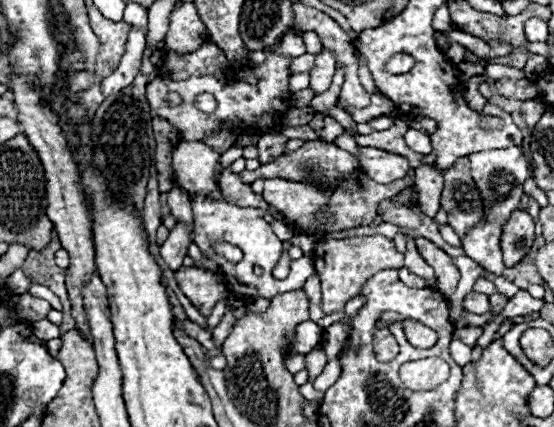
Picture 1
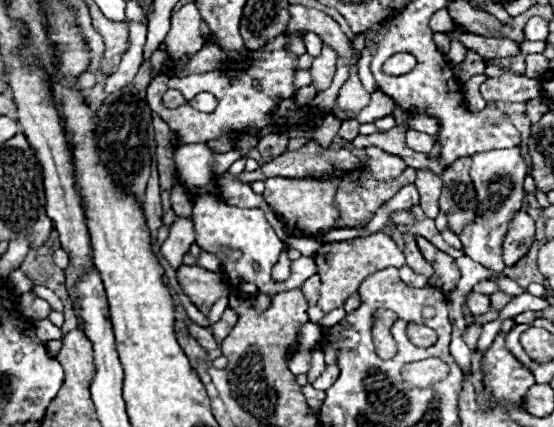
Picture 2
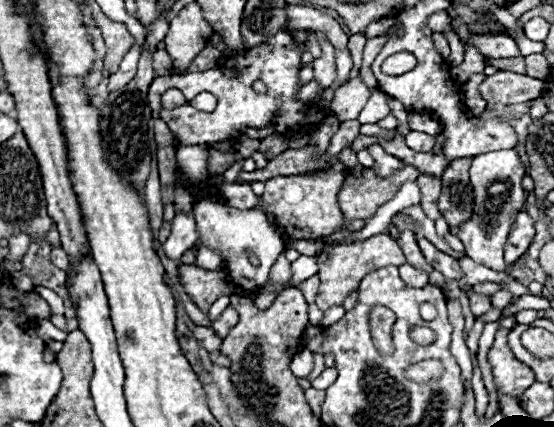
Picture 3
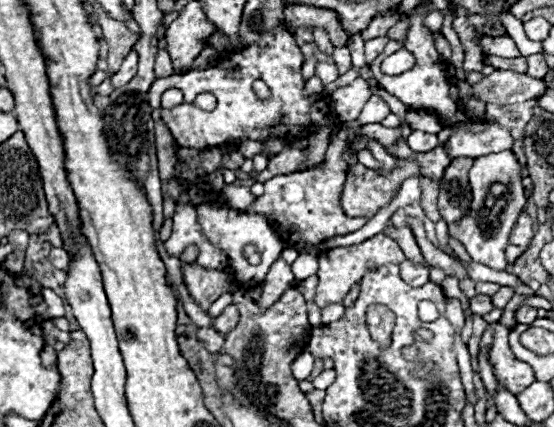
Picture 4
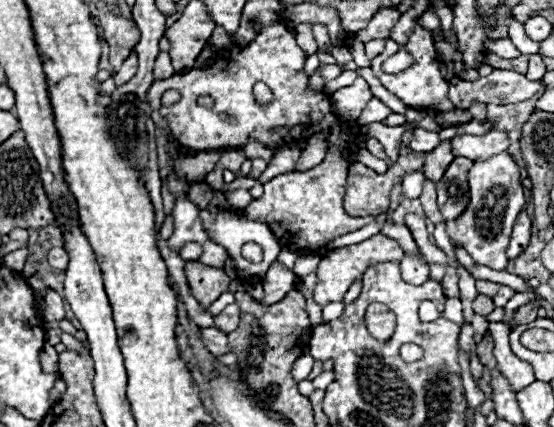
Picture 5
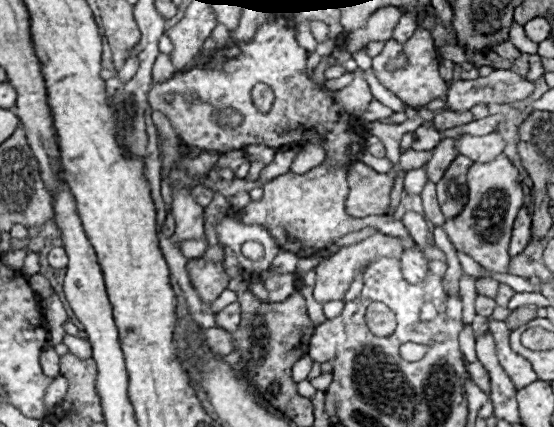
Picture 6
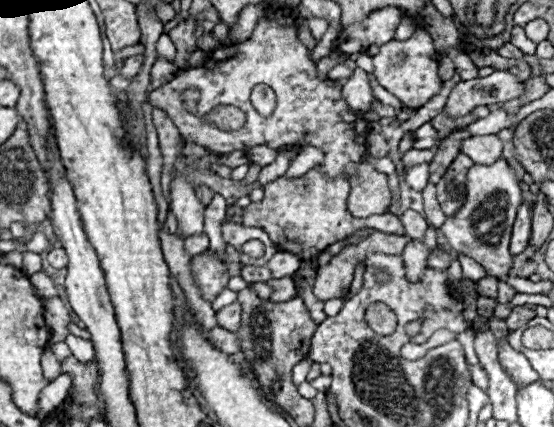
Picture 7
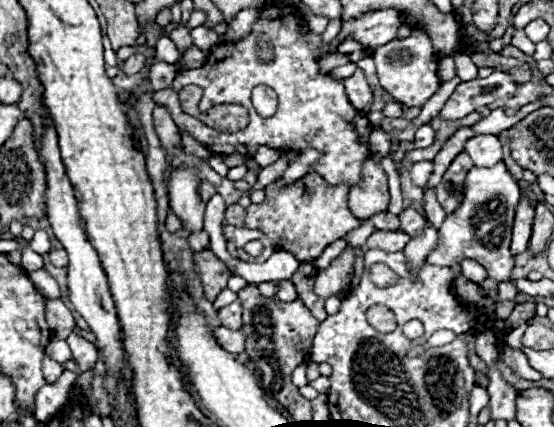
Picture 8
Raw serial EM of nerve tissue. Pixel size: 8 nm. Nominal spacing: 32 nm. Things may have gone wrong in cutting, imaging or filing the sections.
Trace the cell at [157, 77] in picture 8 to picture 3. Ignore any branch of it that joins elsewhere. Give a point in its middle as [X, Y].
[163, 66]

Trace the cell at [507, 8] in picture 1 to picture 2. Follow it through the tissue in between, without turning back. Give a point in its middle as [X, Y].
[516, 7]

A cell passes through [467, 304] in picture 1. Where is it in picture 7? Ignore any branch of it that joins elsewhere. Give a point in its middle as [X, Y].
[486, 306]

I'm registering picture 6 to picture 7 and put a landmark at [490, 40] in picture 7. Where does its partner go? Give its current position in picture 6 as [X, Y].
[490, 40]

